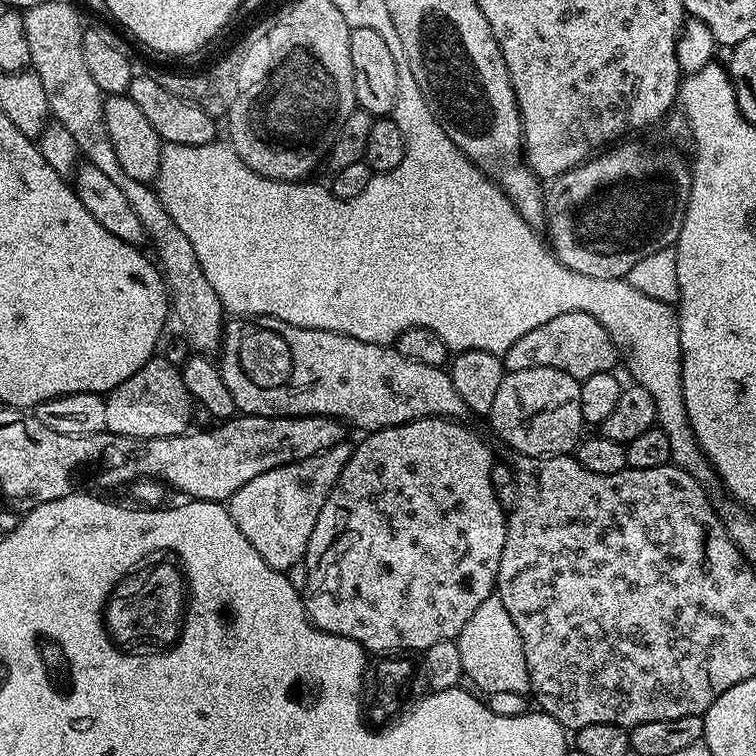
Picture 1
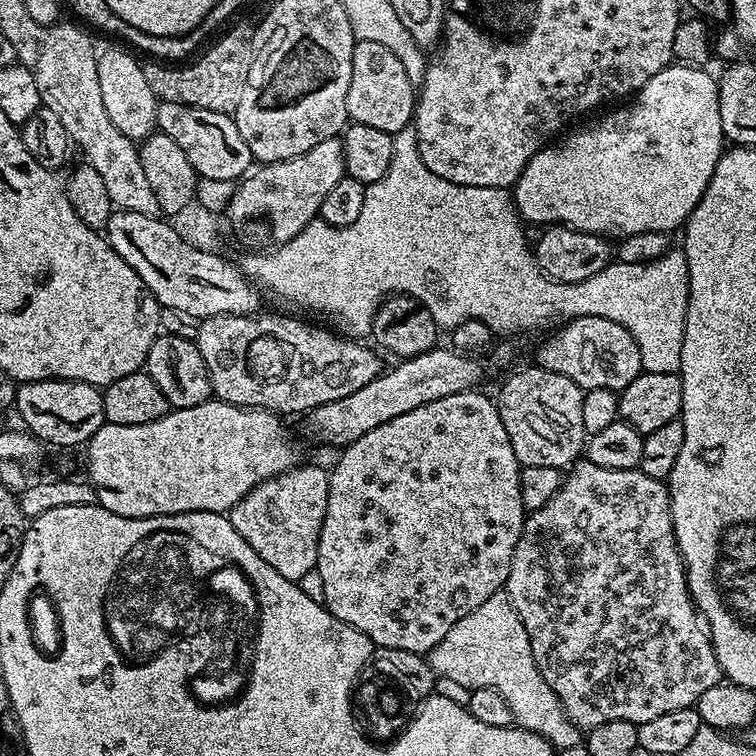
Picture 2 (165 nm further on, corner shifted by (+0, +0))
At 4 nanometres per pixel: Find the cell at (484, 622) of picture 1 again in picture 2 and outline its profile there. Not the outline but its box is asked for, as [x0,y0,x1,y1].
[426,591,581,749]

